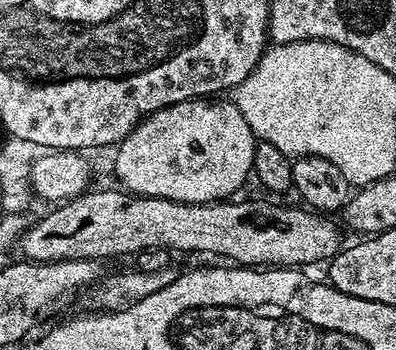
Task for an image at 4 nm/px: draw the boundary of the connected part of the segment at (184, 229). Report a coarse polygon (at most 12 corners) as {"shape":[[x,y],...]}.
{"shape":[[93,188],[37,216],[29,261],[162,247],[236,267],[305,267],[341,248],[307,207],[207,205]]}

